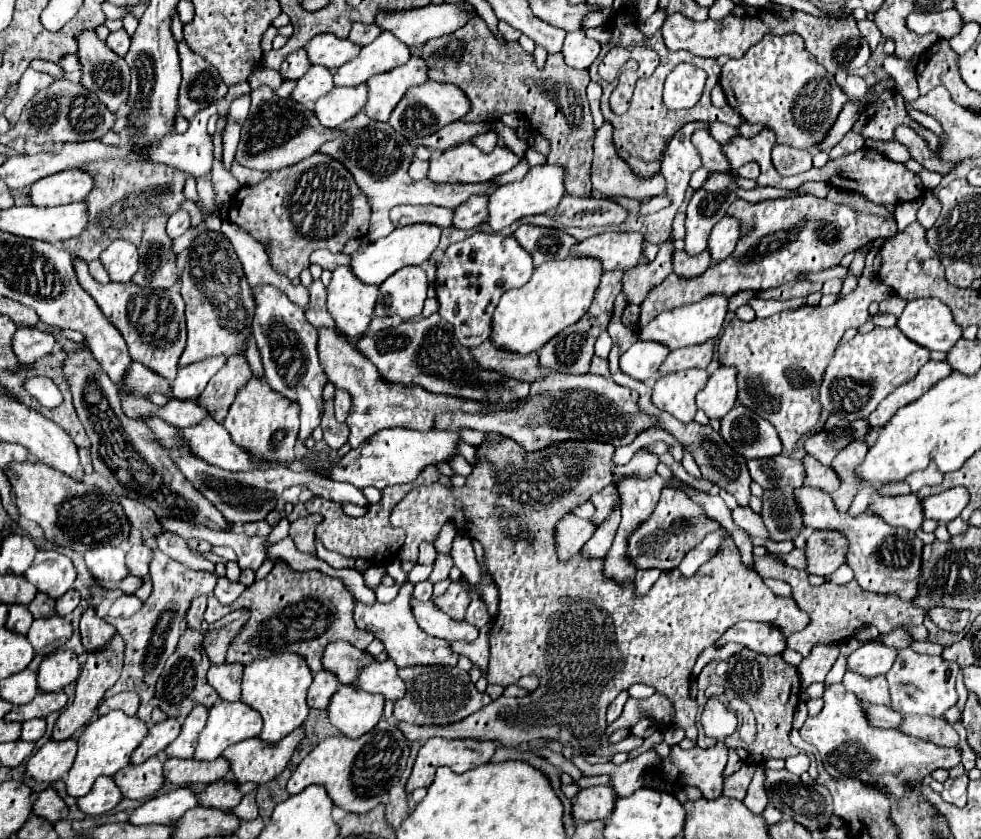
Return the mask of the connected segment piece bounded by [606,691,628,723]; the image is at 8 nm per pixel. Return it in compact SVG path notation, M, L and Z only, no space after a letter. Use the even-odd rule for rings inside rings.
M620 691L618 697L608 705L608 711L606 711L606 719L608 719L608 723L612 723L612 721L616 721L616 719L620 717L626 699L628 699L628 691Z

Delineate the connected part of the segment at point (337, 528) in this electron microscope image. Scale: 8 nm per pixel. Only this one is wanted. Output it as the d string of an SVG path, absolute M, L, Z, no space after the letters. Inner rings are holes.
M428 465L428 467L422 469L422 473L414 481L404 483L404 485L386 487L382 491L382 499L376 505L370 505L368 515L364 515L364 517L350 517L342 511L340 503L320 499L320 497L312 497L310 501L306 501L306 509L308 509L308 513L322 515L322 521L316 525L316 535L322 539L322 543L328 551L336 551L336 553L340 553L344 557L350 557L350 559L366 559L366 561L372 561L372 563L384 563L386 565L386 563L392 563L396 559L400 547L404 545L404 533L400 529L392 529L388 525L390 511L412 487L430 485L430 483L436 483L436 481L438 481L438 469L434 465Z

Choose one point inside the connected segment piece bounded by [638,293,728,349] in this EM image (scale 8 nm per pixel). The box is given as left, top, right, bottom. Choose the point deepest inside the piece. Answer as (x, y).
(690, 324)

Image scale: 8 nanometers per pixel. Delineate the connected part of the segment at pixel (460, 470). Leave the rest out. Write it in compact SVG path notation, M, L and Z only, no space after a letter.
M461 455L452 457L448 464L458 475L467 477L472 472L472 466Z

